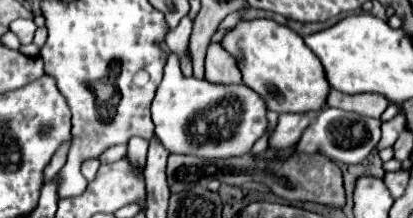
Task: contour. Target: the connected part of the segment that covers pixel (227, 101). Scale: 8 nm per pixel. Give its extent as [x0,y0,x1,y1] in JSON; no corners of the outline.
[151,53,269,159]

